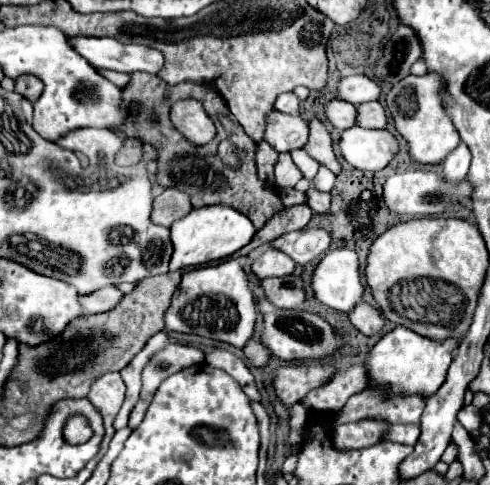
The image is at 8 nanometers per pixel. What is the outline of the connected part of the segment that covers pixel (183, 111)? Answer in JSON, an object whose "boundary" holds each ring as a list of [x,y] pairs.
{"boundary":[[[198,99],[176,101],[170,109],[170,121],[176,131],[182,131],[182,135],[186,135],[186,139],[194,145],[206,145],[216,135],[214,123]]]}

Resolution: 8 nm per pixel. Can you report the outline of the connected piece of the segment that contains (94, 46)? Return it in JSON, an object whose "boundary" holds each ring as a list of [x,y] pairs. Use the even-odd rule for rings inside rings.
{"boundary":[[[68,37],[68,43],[82,55],[92,67],[132,73],[146,71],[158,73],[164,65],[162,53],[144,45],[122,45],[110,37]]]}

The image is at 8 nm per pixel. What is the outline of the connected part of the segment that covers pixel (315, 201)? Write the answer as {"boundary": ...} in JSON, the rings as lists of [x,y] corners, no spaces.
{"boundary":[[[310,189],[306,193],[308,197],[308,207],[316,213],[326,213],[328,207],[330,207],[330,193],[324,193],[324,191],[316,191],[316,189]]]}

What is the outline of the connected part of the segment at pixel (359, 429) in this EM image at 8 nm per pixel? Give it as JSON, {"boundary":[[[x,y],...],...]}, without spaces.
{"boundary":[[[362,419],[358,423],[338,425],[332,429],[332,439],[338,449],[362,449],[376,445],[386,435],[388,423],[384,419]]]}

